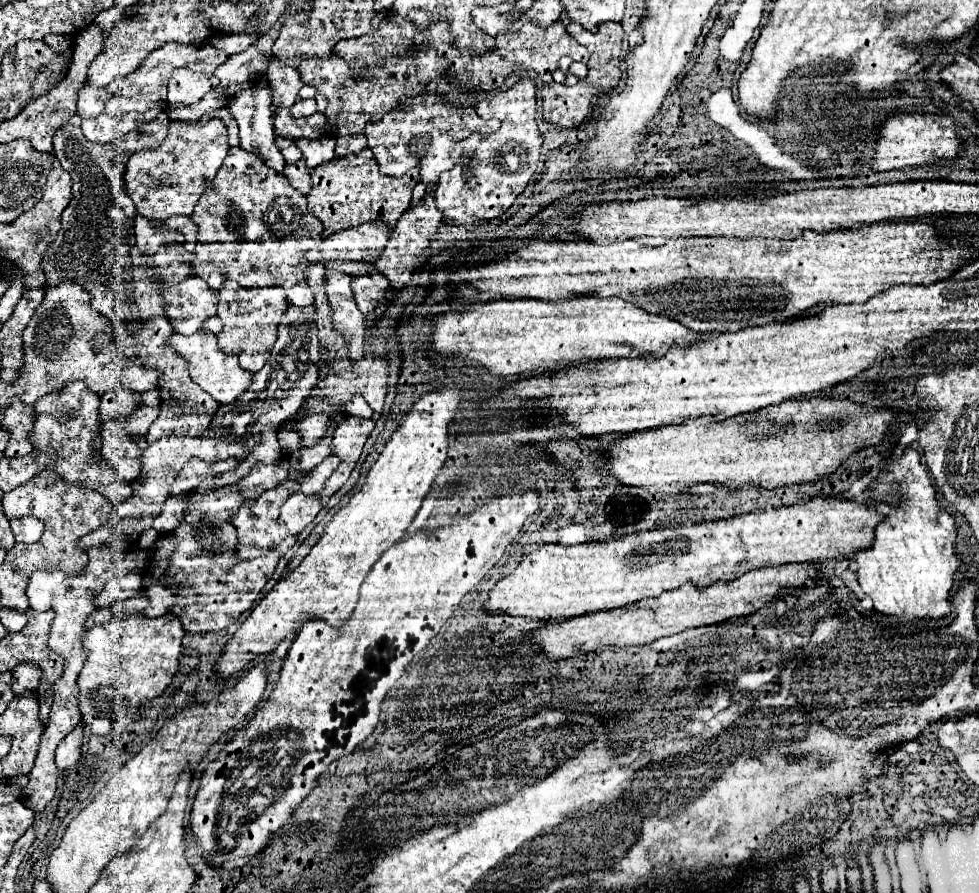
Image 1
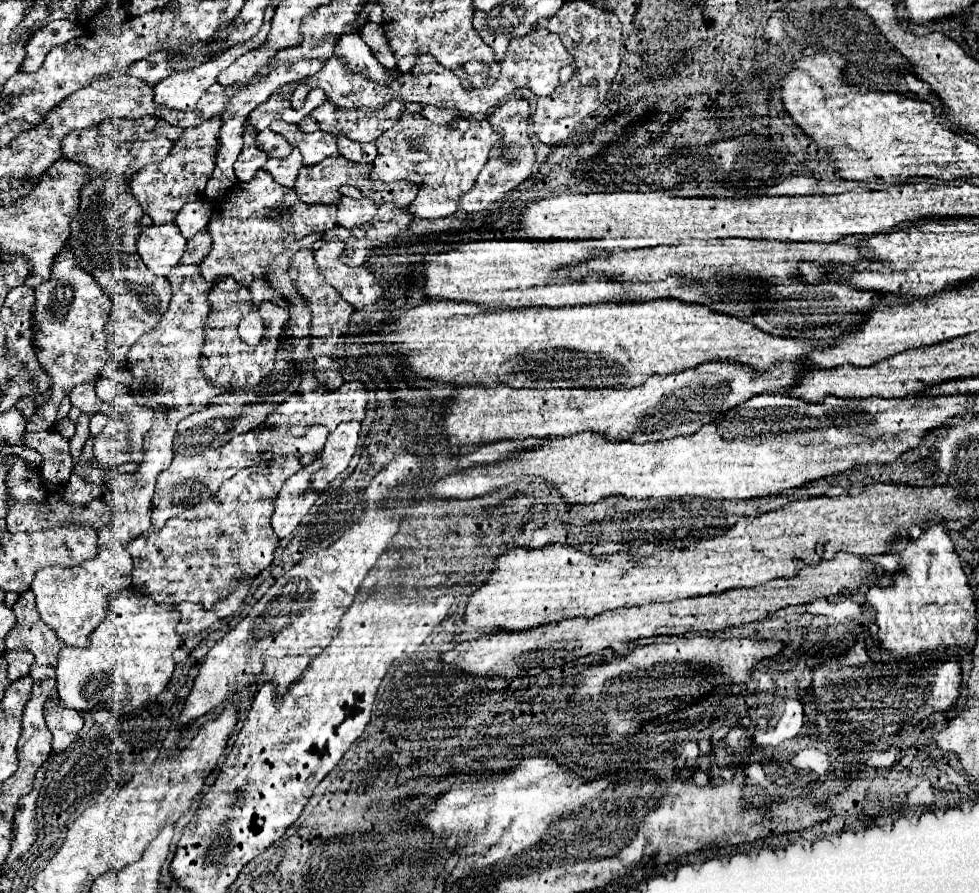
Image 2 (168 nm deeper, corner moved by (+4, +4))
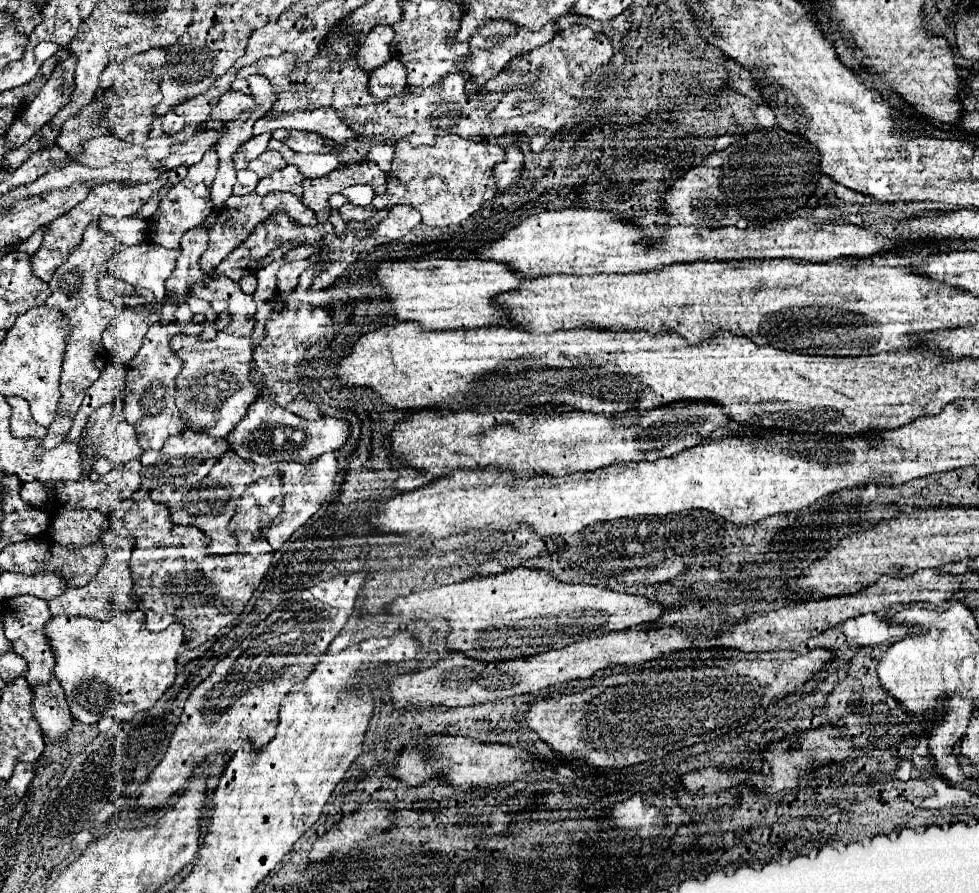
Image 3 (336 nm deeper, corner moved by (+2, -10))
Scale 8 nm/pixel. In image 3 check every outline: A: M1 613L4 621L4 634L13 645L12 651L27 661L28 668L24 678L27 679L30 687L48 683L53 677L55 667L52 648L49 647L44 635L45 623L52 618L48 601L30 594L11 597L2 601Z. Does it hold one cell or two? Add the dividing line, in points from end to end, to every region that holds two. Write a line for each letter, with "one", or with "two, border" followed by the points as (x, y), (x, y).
A: one

